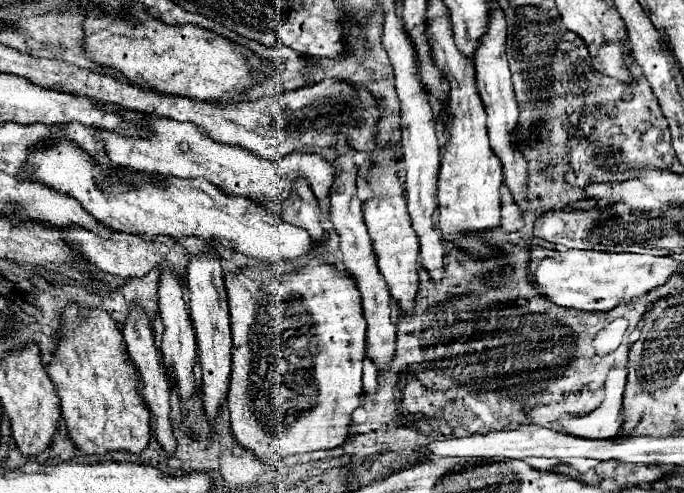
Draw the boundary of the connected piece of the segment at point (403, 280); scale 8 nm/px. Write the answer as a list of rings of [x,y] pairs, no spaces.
[[[378,148],[376,164],[368,172],[368,184],[374,190],[374,198],[364,204],[364,222],[368,226],[368,234],[372,238],[372,248],[376,254],[378,270],[384,276],[392,300],[400,306],[404,314],[414,314],[414,300],[418,292],[418,236],[410,224],[410,216],[406,210],[406,200],[402,198],[402,184],[398,178],[398,158],[392,148]]]

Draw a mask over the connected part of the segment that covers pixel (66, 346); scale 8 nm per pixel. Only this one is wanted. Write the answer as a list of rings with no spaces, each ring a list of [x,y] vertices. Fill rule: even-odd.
[[[68,304],[62,320],[64,330],[58,350],[46,372],[62,398],[60,410],[70,440],[88,456],[114,450],[140,454],[152,438],[150,412],[138,396],[138,374],[134,374],[134,364],[126,356],[122,334],[110,324],[110,316],[100,310],[90,312],[88,308]]]

